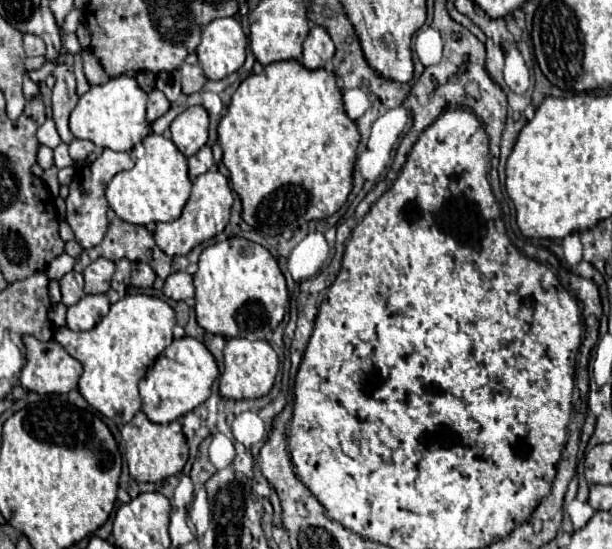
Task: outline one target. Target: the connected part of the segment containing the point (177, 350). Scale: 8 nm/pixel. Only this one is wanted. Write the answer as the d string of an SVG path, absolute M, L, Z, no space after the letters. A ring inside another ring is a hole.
M181 337L175 339L147 370L145 376L139 381L139 393L141 397L141 411L149 417L153 423L171 423L189 411L193 411L197 405L205 403L205 399L211 395L211 385L219 377L217 363L213 355L207 351L207 347L193 339L193 337Z

